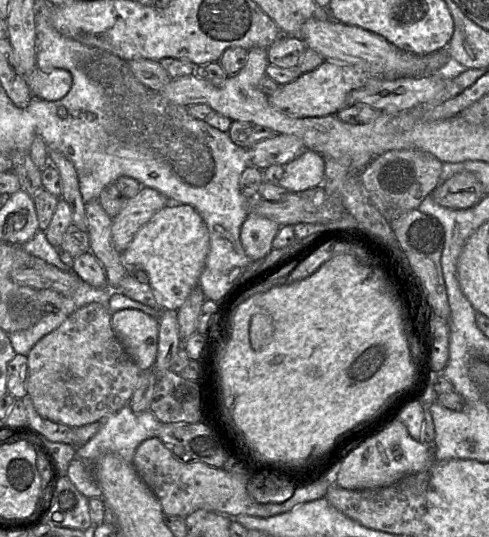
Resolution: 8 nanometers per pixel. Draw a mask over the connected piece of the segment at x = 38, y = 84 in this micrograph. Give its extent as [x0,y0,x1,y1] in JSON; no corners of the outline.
[26,68,72,101]

